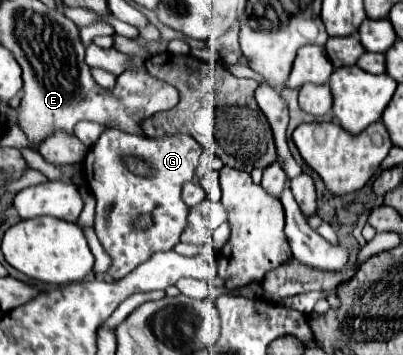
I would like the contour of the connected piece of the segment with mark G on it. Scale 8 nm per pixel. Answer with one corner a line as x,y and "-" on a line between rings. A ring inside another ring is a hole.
104,129
104,133
100,135
98,143
88,151
88,157
84,161
84,179
90,185
94,197
96,197
96,217
94,217
94,229
98,235
98,241
102,243
104,251
110,255
112,263
108,267
108,275
118,281
124,275
128,275
132,269
136,269
140,263
144,263
146,259
150,259
150,255
158,253
158,251
170,251
174,249
174,245
180,241
180,233
186,227
186,217
188,217
188,207
182,201
182,185
186,181
194,179
194,171
198,167
198,159
200,159
202,147
198,141
194,141
190,135
170,135
164,139
150,139
150,137
134,137
134,135
126,135
118,129
-
128,157
136,157
142,159
148,167
150,173
146,177
134,175
128,165
126,159
-
144,213
150,213
154,217
154,225
148,229
134,229
134,217
140,217

